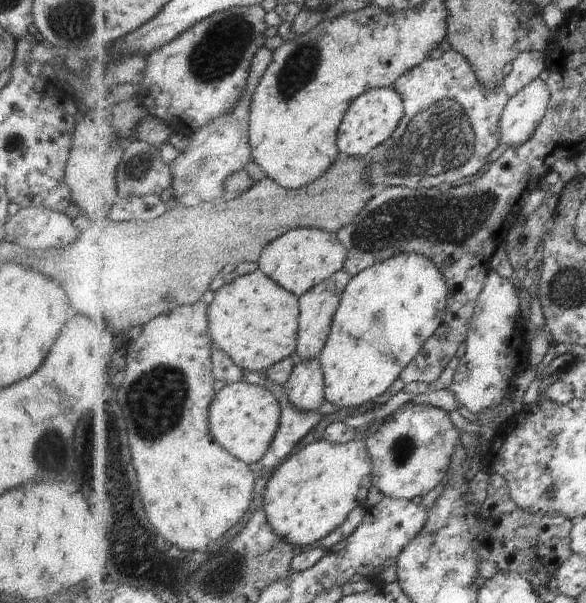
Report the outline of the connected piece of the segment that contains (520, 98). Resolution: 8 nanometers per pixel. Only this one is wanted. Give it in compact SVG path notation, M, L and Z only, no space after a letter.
M539 77L514 95L505 106L500 121L500 143L523 145L541 125L551 101L548 83Z

